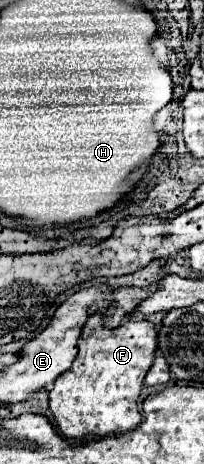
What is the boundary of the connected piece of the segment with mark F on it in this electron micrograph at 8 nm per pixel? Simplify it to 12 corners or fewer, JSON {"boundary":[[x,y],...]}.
{"boundary":[[90,316],[50,410],[72,440],[134,430],[152,322]]}

